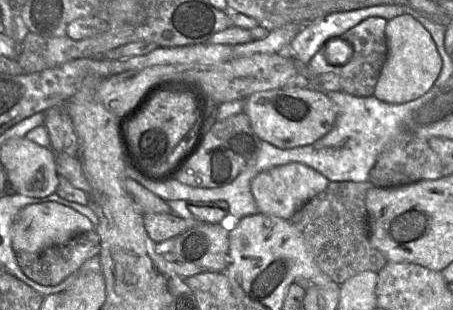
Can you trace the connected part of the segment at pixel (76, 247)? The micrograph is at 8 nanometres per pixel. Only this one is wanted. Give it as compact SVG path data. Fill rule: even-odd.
M92 230L37 253L17 252L16 259L29 279L44 286L55 286L79 270L85 261L99 255L100 250L100 237Z

